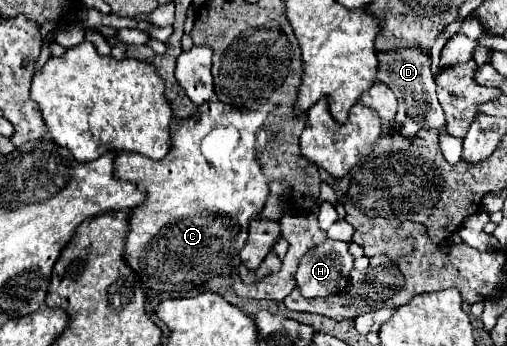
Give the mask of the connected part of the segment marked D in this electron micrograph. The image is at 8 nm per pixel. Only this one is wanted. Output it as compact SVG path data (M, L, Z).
M394 49L394 51L376 51L378 73L376 81L388 85L398 97L398 113L396 123L400 125L398 133L402 137L416 135L420 127L436 127L444 129L444 113L440 111L440 103L436 97L436 83L430 71L432 57L418 49Z

